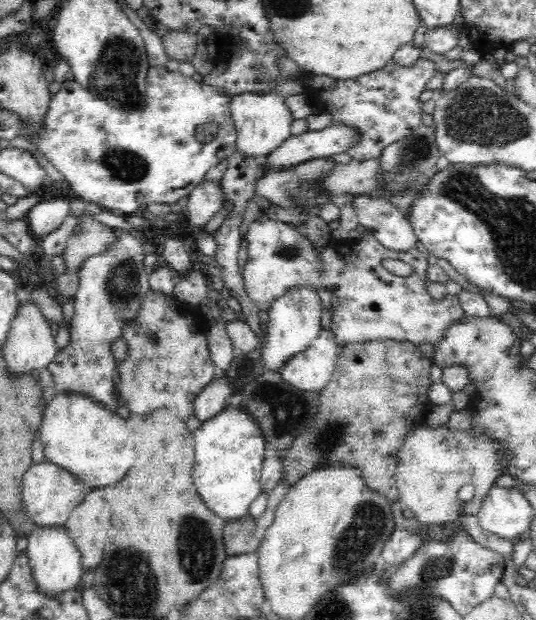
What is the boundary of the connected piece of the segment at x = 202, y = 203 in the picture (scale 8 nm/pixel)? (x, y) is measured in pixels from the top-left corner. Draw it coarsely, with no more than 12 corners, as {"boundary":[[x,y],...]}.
{"boundary":[[219,182],[188,194],[189,224],[204,229],[224,198]]}

